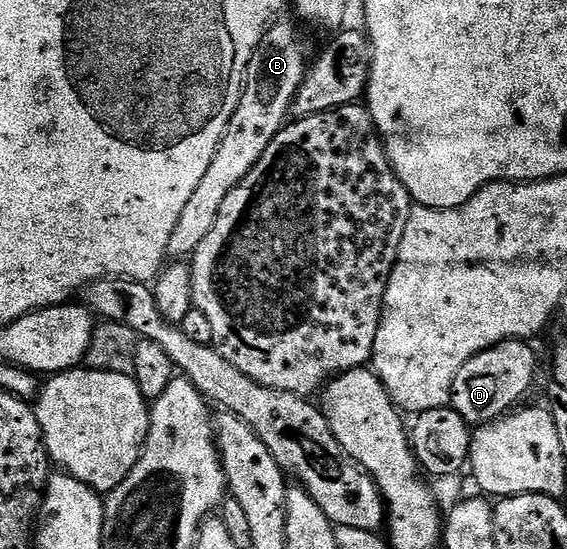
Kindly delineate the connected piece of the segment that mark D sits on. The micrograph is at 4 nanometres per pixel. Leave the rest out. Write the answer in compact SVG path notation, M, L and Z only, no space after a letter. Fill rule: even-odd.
M523 340L502 342L473 356L457 372L451 389L450 405L472 427L478 428L485 422L502 418L527 394L535 378L535 350ZM512 405L512 406L511 406Z

